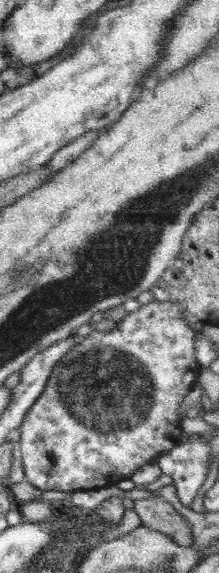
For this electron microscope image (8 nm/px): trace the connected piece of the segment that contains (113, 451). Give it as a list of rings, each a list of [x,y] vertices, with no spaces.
[[[154,300],[147,305],[140,305],[135,312],[129,312],[118,322],[117,327],[111,331],[92,331],[88,337],[83,338],[77,347],[69,350],[69,353],[53,367],[53,373],[49,377],[45,390],[41,396],[36,399],[35,404],[25,415],[23,423],[18,427],[20,429],[20,439],[18,440],[19,452],[25,468],[25,480],[42,491],[51,489],[57,491],[76,492],[77,490],[96,490],[99,488],[108,488],[117,486],[122,480],[131,478],[131,475],[146,463],[152,463],[165,451],[173,449],[181,443],[180,435],[184,433],[181,427],[181,419],[177,412],[181,410],[181,402],[194,387],[198,376],[202,373],[202,367],[199,367],[195,359],[195,331],[188,325],[185,309],[181,304],[168,301],[160,302]]]

